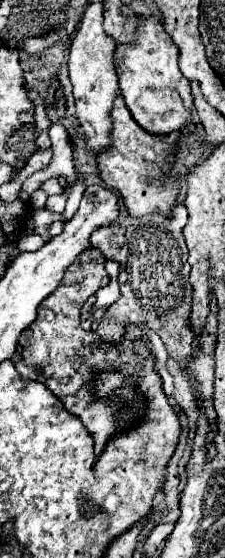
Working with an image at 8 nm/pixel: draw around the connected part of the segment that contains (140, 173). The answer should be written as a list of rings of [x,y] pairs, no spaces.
[[[121,95],[115,99],[113,121],[115,125],[111,133],[111,147],[101,153],[97,161],[101,179],[109,189],[121,195],[131,217],[143,217],[149,213],[161,213],[165,217],[171,217],[171,209],[177,205],[181,187],[177,183],[177,157],[171,157],[171,161],[167,161],[167,157],[169,149],[175,149],[175,145],[179,145],[179,133],[151,137],[151,133],[147,133],[135,123]]]

